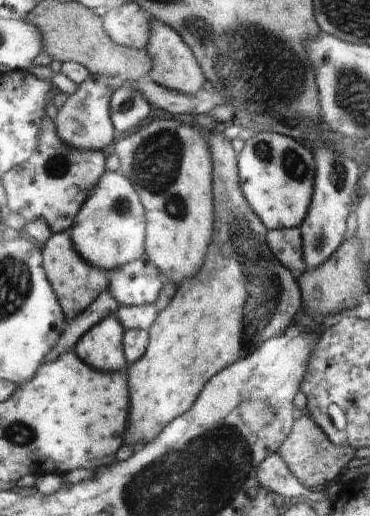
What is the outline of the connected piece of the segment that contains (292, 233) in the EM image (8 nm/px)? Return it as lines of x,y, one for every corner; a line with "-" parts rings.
300,228
268,229
266,239
279,262
282,262
289,270
305,272
305,264
302,251
302,236

